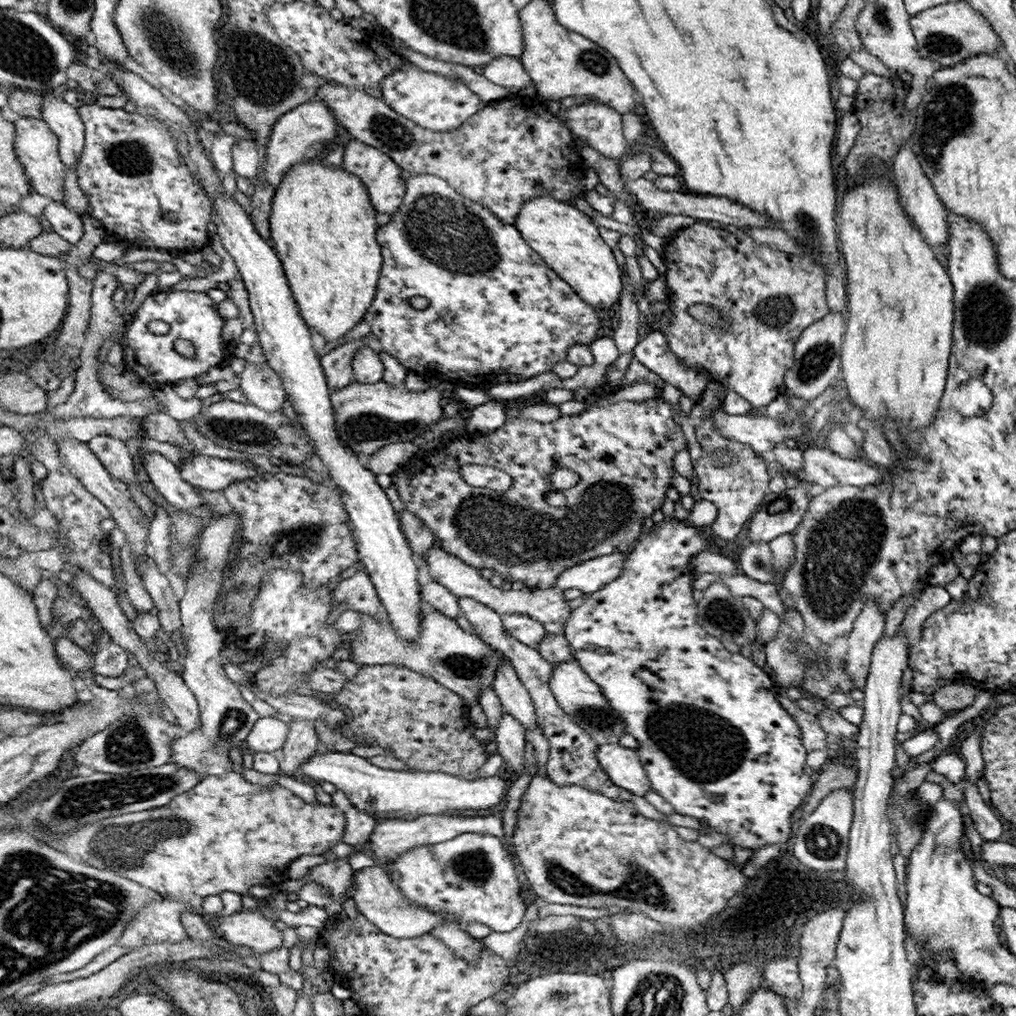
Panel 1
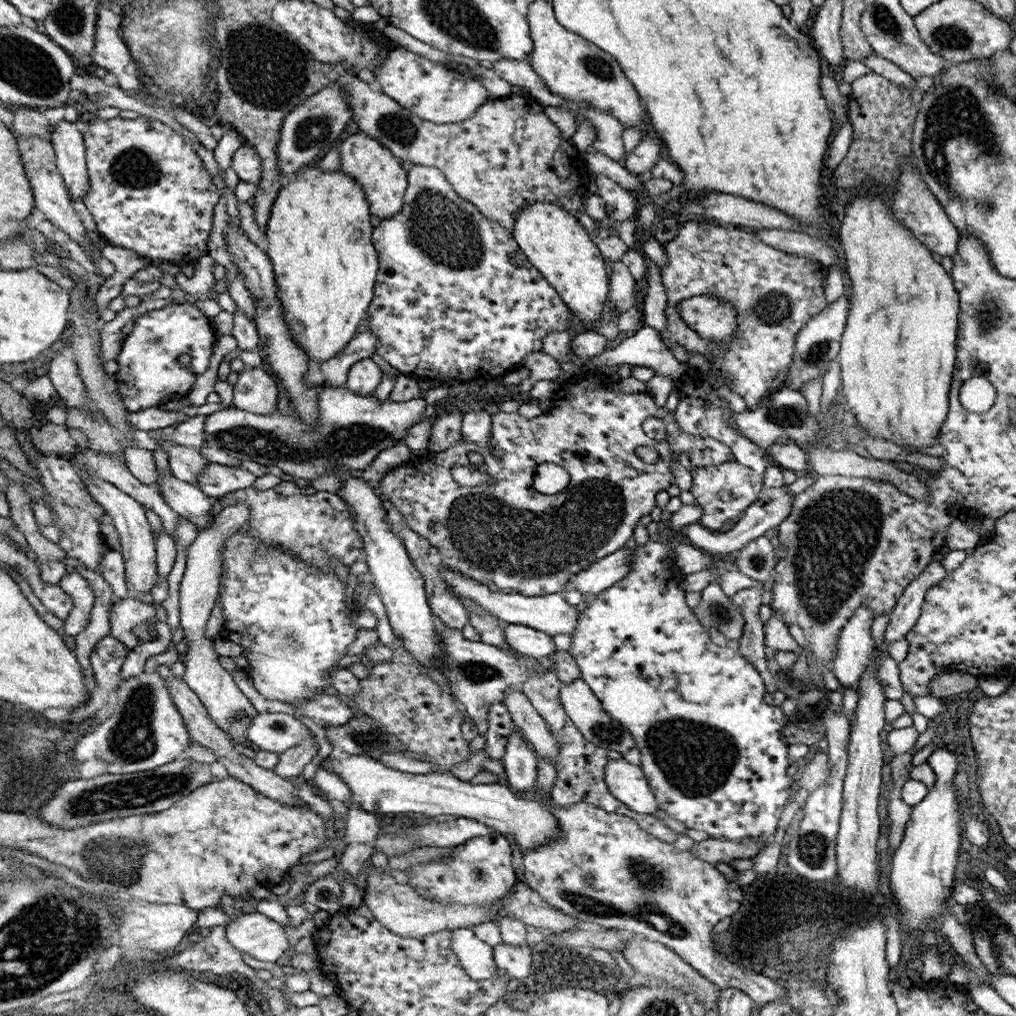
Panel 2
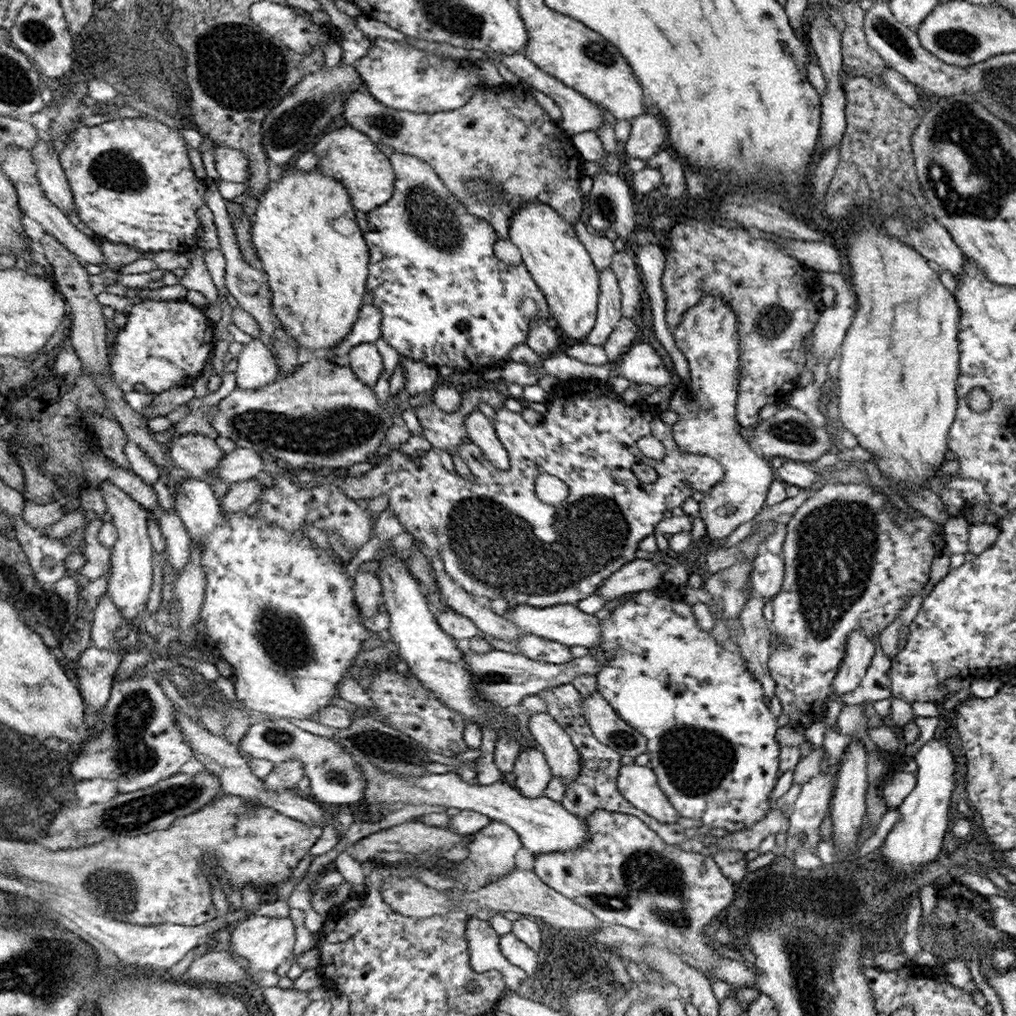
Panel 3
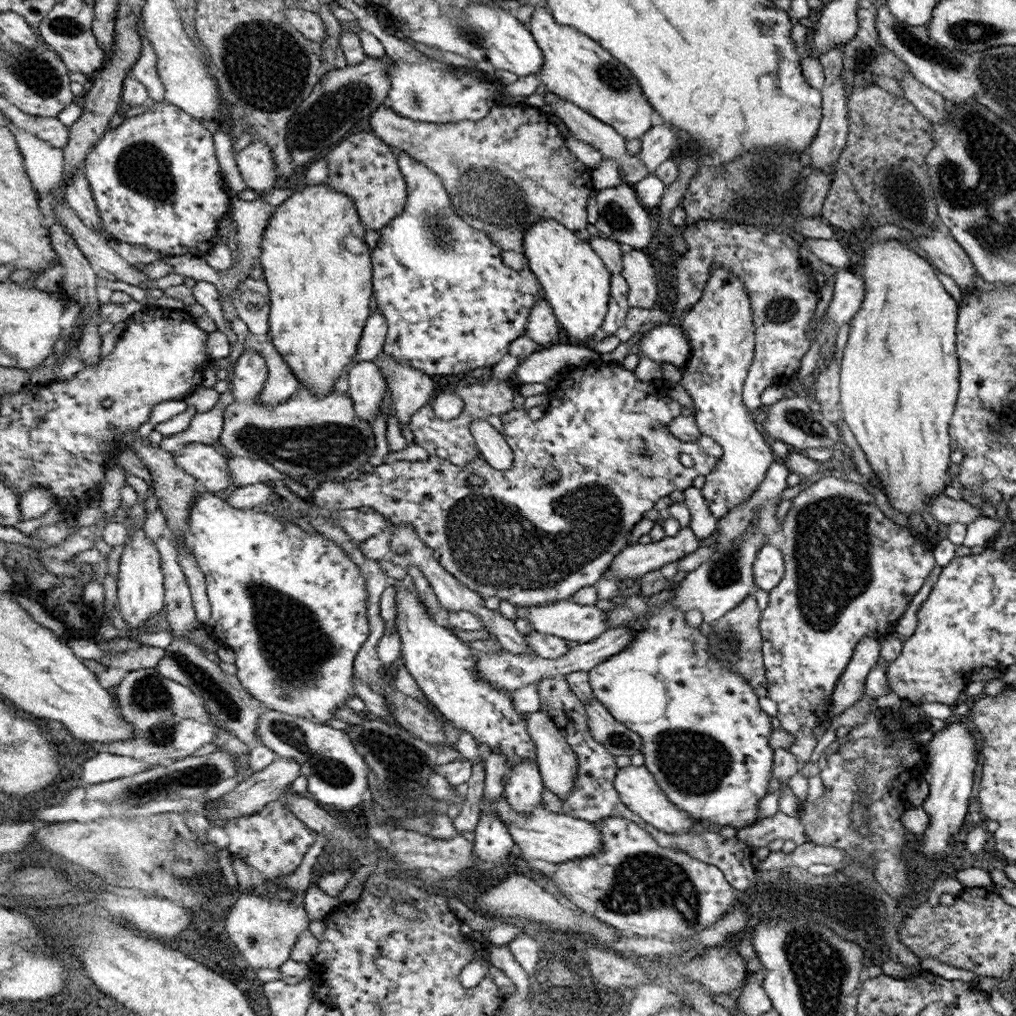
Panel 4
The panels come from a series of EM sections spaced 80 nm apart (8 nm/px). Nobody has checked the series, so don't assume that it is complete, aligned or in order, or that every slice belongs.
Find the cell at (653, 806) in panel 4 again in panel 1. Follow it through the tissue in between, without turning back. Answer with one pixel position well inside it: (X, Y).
(622, 764)

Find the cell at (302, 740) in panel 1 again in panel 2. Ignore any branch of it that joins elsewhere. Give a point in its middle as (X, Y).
(291, 763)

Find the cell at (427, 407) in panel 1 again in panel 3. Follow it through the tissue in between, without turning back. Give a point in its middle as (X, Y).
(325, 413)

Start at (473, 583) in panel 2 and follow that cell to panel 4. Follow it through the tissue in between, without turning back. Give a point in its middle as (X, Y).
(566, 619)

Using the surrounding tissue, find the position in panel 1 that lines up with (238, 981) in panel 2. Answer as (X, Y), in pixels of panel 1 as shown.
(237, 972)

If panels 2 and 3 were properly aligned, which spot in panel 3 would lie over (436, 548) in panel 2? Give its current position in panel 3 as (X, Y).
(438, 551)

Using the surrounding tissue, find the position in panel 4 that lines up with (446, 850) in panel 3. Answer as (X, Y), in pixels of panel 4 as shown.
(440, 859)

